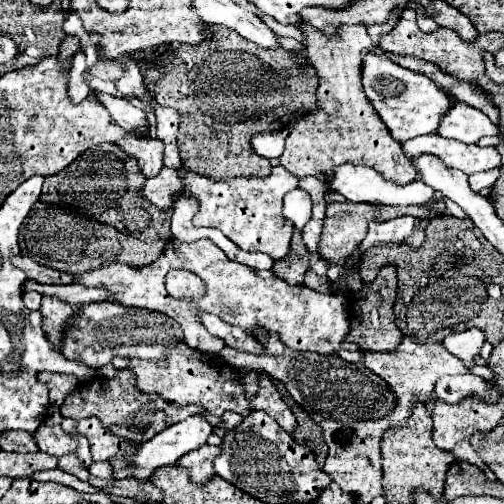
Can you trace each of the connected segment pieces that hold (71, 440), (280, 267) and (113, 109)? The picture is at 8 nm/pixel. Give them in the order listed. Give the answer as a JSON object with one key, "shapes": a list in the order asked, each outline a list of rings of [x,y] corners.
{"shapes":[[[[39,426],[37,428],[37,444],[41,452],[53,454],[53,456],[63,456],[69,452],[75,452],[79,462],[89,468],[93,464],[89,444],[83,436],[69,436],[63,432],[61,426]]],[[[295,230],[291,238],[291,250],[285,258],[277,260],[273,272],[289,284],[303,284],[303,274],[309,270],[309,252],[301,240],[301,232]]],[[[99,94],[101,102],[105,104],[105,108],[109,110],[111,118],[125,130],[129,132],[135,132],[139,128],[149,128],[149,120],[147,120],[147,114],[137,108],[131,100],[125,100],[125,98],[115,98],[115,96],[109,96],[109,94]]]]}

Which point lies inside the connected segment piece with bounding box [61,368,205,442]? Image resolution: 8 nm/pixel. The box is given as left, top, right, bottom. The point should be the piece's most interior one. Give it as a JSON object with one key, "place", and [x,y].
{"place":[117,402]}

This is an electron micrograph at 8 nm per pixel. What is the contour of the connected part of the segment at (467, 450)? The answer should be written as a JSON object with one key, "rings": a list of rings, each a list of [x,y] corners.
{"rings":[[[471,438],[461,440],[461,442],[453,448],[453,456],[455,456],[457,460],[469,460],[469,462],[473,462],[475,466],[479,466],[481,470],[487,470],[487,468],[489,468],[485,462],[481,462],[481,454],[479,454],[479,450],[471,444]]]}

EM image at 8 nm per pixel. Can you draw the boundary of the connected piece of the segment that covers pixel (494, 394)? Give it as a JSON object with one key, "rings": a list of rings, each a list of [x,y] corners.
{"rings":[[[475,374],[445,376],[445,378],[439,378],[435,386],[435,396],[449,404],[461,402],[471,396],[479,396],[483,402],[495,404],[501,398],[501,394],[503,394],[501,388],[493,380],[487,380]]]}

